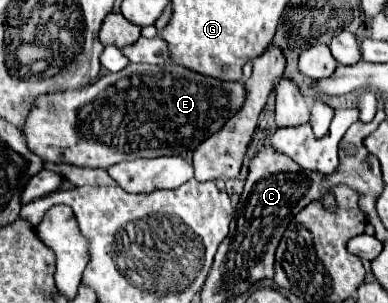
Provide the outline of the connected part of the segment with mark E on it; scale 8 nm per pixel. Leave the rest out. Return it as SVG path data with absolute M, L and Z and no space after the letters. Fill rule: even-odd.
M129 63L123 71L107 73L85 89L51 93L37 99L35 107L27 117L25 137L29 149L45 161L69 163L77 167L109 167L139 157L187 155L197 145L201 145L209 135L217 133L239 111L241 103L245 103L243 83L209 79L177 63L153 67Z

